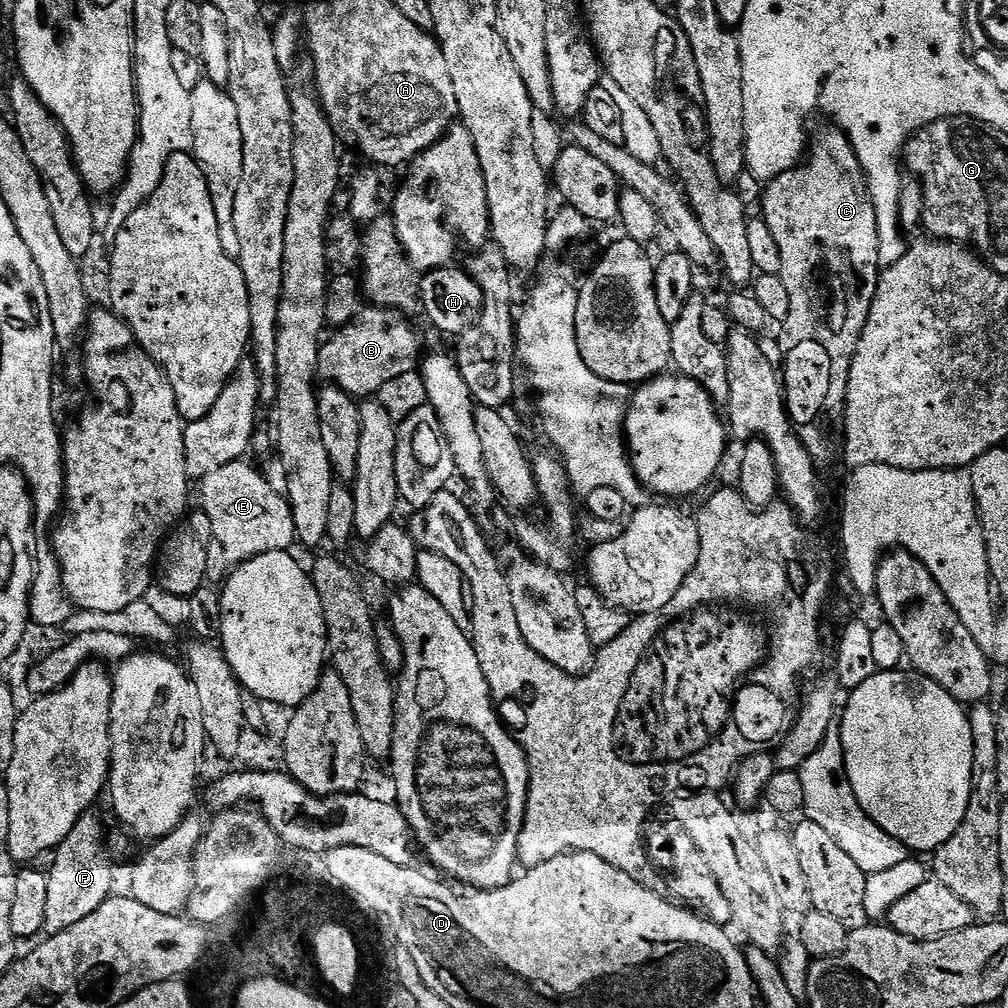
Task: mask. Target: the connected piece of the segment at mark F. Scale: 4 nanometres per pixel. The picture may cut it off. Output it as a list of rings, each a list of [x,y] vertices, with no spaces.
[[[92,810],[84,813],[83,818],[74,826],[74,830],[70,830],[66,838],[62,838],[62,842],[54,849],[54,855],[51,857],[52,868],[47,869],[50,886],[44,923],[44,932],[48,936],[56,936],[60,932],[70,930],[70,926],[94,914],[94,910],[98,910],[98,906],[102,906],[102,902],[106,902],[109,896],[113,895],[113,857],[106,847],[104,824],[94,813]]]

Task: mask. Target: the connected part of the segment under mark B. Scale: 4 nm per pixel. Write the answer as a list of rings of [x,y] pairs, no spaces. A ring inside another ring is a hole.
[[[379,306],[361,307],[359,314],[347,324],[345,328],[337,328],[331,333],[333,336],[320,345],[319,379],[324,379],[329,385],[341,388],[353,398],[372,398],[379,393],[390,378],[398,378],[398,374],[410,374],[417,371],[418,361],[421,359],[420,336],[408,325],[408,320],[396,310],[389,310]]]

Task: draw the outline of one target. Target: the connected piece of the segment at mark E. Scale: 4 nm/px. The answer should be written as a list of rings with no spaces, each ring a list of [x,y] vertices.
[[[241,458],[226,466],[221,466],[218,470],[214,470],[214,474],[206,474],[198,484],[200,488],[199,511],[204,512],[206,518],[210,518],[213,541],[223,541],[227,552],[225,562],[228,566],[242,564],[245,560],[253,560],[256,556],[261,556],[263,552],[283,552],[291,549],[293,547],[291,544],[297,543],[292,507],[281,493],[272,489],[263,471],[259,467],[251,468],[246,461],[247,459]]]

